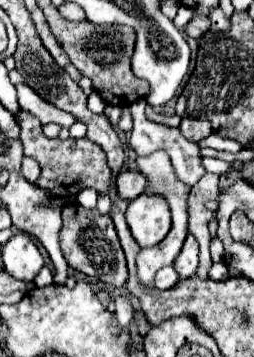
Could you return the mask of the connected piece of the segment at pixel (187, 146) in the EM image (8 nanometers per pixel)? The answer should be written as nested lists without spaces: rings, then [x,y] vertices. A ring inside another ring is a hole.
[[[140,99],[140,101],[136,101],[136,103],[130,105],[132,117],[134,117],[134,129],[132,129],[132,135],[130,135],[132,149],[136,151],[136,155],[150,155],[156,149],[166,151],[170,155],[170,159],[172,159],[174,175],[178,177],[178,181],[182,181],[186,187],[194,187],[200,181],[200,177],[206,173],[204,165],[202,165],[202,157],[200,157],[198,145],[192,143],[192,141],[188,141],[186,137],[182,137],[182,133],[178,129],[172,129],[172,127],[166,127],[166,125],[148,121],[146,115],[144,115],[144,107],[146,107],[144,99]]]

